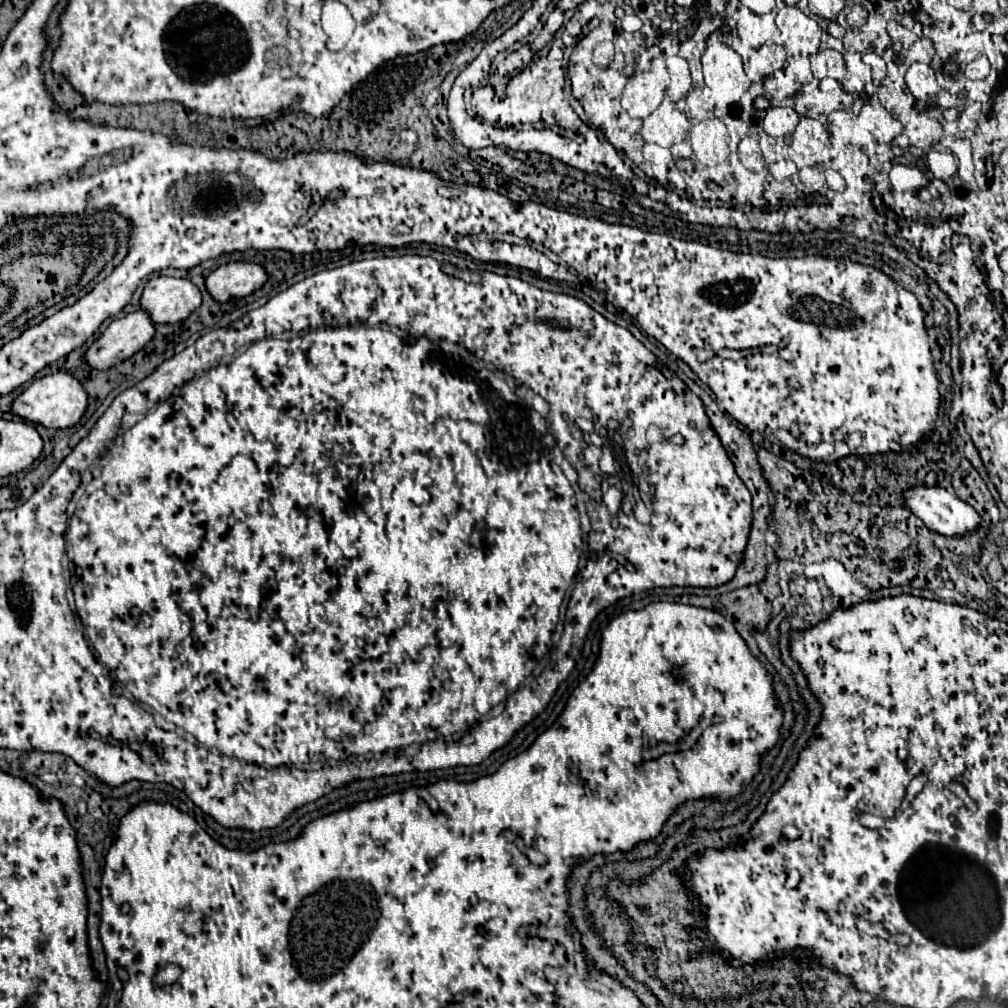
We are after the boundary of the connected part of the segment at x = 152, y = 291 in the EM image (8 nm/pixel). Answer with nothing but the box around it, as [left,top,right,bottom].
[141,276,201,324]

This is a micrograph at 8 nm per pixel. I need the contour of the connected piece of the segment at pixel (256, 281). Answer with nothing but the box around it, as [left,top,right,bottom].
[207,262,267,302]

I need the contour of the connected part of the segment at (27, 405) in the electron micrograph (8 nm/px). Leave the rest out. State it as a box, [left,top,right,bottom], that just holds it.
[13,372,89,428]

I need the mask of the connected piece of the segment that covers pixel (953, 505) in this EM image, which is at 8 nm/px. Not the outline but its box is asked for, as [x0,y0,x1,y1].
[903,486,983,536]

